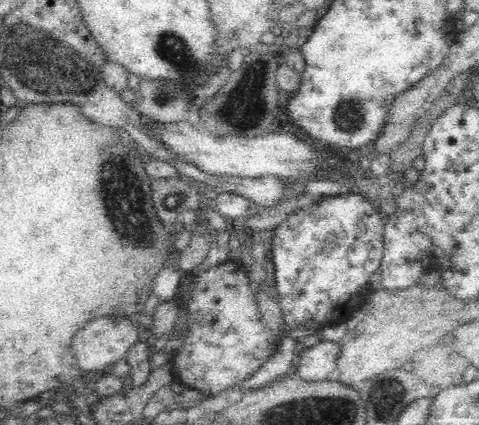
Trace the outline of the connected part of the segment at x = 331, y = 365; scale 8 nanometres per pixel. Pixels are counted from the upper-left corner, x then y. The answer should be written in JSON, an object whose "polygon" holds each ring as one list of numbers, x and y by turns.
{"polygon":[[328,340,310,341,306,351,301,354,295,376,306,382,328,380,328,375,335,371,338,348,338,343]]}

